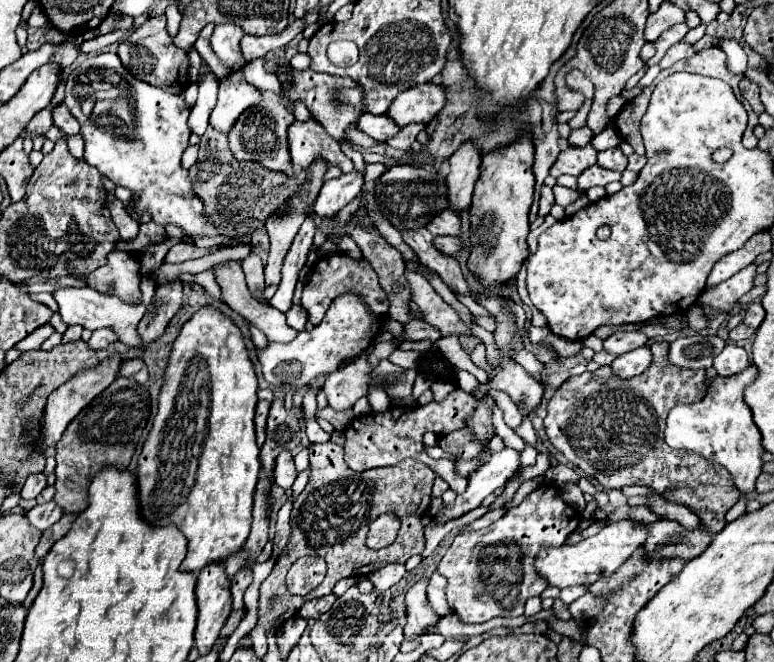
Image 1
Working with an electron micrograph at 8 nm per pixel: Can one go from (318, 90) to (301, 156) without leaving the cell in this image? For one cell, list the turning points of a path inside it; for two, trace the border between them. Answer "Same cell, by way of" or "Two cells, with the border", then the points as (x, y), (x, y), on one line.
Two cells, with the border (311, 118), (314, 118), (318, 123), (320, 123), (320, 125), (326, 130), (326, 133), (330, 137), (333, 137), (336, 141), (339, 142)

